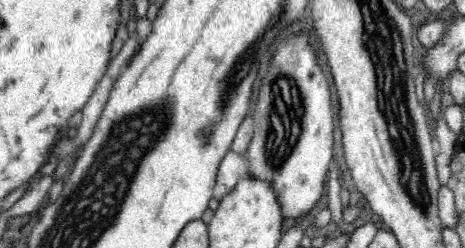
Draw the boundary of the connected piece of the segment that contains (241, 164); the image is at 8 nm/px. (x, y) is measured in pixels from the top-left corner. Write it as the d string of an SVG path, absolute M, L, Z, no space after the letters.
M230 150L221 160L217 173L213 197L220 203L223 196L233 192L235 186L248 176L247 161L243 155Z

